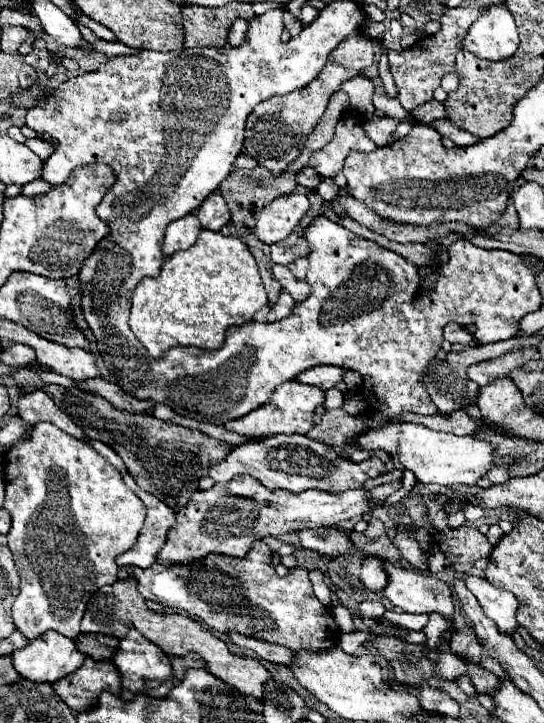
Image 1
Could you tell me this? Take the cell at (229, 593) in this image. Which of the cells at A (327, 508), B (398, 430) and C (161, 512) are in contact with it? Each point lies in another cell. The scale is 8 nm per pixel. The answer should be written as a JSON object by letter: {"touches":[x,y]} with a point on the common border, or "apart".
{"A":{"touches":[210,554]},"B":"apart","C":{"touches":[142,567]}}

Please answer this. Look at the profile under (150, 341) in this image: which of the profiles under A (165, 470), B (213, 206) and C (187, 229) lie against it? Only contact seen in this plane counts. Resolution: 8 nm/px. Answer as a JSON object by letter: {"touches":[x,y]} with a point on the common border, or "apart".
{"A":"apart","B":{"touches":[211,230]},"C":{"touches":[187,248]}}

